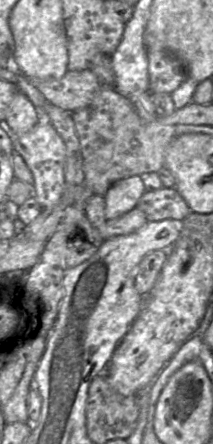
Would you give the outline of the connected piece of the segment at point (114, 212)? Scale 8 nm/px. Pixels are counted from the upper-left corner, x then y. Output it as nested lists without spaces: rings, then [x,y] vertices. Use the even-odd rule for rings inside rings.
[[[140,176],[116,181],[104,195],[106,220],[117,218],[135,208],[145,191]]]

